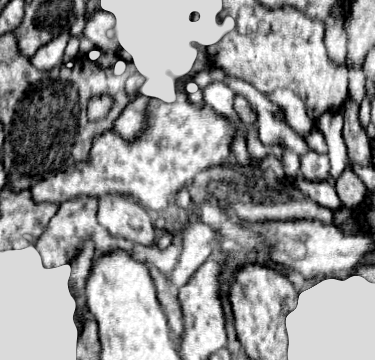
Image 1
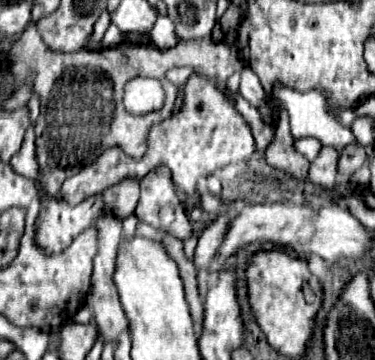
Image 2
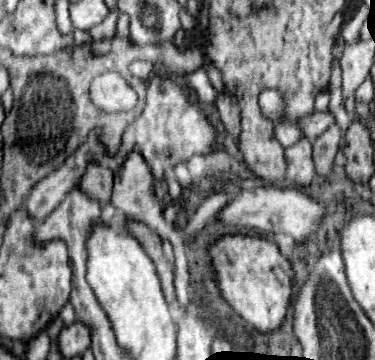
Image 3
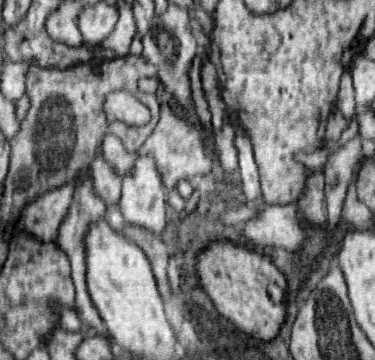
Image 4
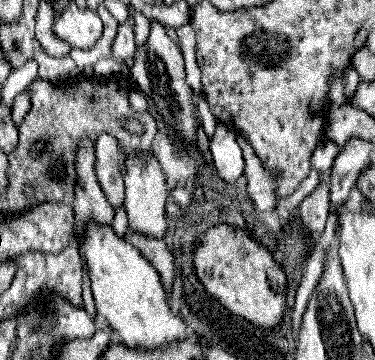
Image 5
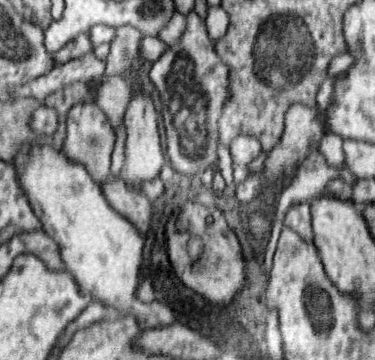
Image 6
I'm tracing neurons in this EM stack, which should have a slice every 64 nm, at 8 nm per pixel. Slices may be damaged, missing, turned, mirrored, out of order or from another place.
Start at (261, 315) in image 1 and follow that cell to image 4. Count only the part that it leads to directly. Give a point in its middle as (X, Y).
(245, 286)

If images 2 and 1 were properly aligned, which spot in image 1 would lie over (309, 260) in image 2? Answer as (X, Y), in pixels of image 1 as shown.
(278, 267)

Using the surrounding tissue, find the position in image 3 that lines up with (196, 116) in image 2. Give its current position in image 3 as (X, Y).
(164, 111)

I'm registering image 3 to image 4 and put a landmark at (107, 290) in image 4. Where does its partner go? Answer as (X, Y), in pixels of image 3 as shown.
(102, 275)

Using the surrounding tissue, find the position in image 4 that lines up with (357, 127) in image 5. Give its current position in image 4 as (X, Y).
(356, 135)

